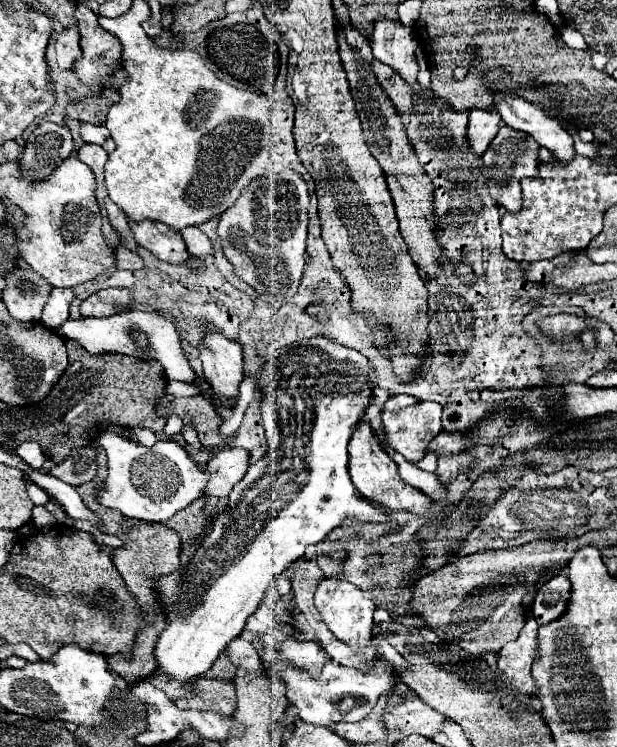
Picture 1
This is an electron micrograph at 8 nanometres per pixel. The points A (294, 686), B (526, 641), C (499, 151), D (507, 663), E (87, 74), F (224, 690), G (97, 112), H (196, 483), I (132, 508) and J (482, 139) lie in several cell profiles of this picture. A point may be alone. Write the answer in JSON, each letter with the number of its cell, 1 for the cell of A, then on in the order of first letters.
{"A":1,"B":2,"C":3,"D":2,"E":4,"F":5,"G":6,"H":7,"I":7,"J":8}

